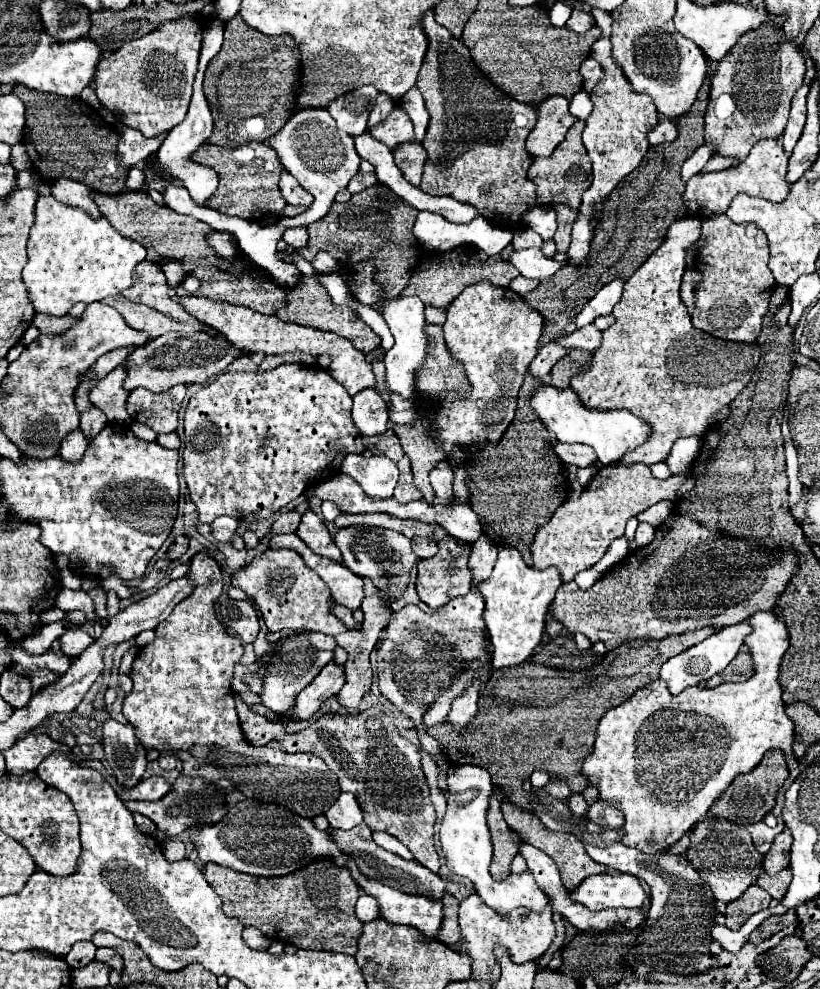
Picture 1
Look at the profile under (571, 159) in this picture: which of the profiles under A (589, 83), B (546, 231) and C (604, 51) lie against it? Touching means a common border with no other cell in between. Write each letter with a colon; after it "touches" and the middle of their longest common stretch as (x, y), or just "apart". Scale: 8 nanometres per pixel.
A: apart
B: touches (545, 205)
C: touches (591, 164)

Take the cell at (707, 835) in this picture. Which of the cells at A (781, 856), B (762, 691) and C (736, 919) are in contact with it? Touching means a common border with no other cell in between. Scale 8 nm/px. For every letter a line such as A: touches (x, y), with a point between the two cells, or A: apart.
A: touches (761, 864)
B: touches (699, 821)
C: touches (741, 893)

